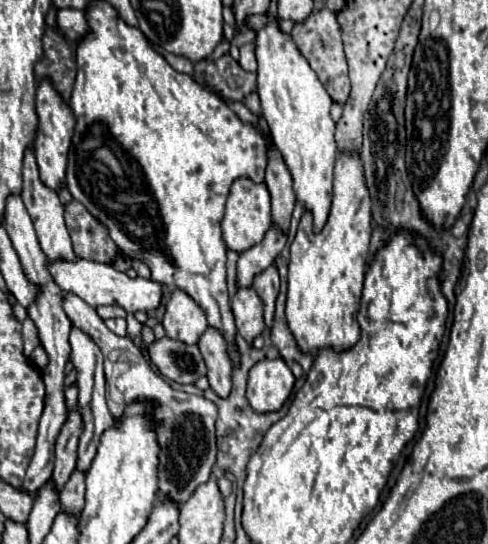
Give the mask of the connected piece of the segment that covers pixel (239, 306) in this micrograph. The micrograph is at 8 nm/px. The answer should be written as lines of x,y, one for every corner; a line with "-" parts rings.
239,288
231,300
233,316
239,334
251,344
265,328
263,324
263,306
253,288

